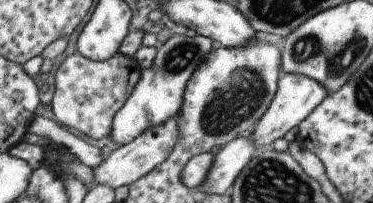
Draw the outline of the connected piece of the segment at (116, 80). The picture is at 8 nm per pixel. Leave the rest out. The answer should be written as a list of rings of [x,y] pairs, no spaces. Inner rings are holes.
[[[74,52],[68,55],[54,73],[54,86],[45,100],[59,125],[86,139],[92,144],[102,144],[110,137],[112,119],[128,99],[141,68],[138,63],[118,52],[109,59],[93,61]]]

